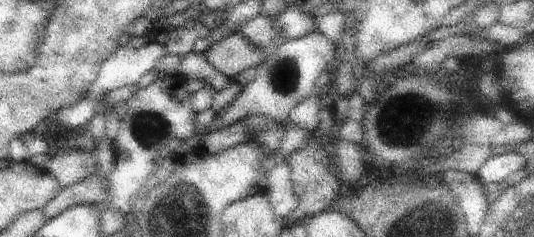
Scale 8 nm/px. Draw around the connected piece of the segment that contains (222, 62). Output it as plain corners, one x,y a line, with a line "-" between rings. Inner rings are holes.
235,31
233,35
217,41
203,55
217,73
235,81
241,71
257,69
265,61
267,51
255,47
241,31

